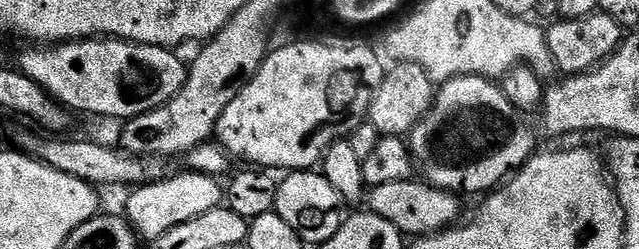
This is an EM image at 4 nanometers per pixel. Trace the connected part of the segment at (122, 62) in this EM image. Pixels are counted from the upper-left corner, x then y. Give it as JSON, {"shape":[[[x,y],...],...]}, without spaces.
{"shape":[[[98,36],[82,38],[76,42],[60,44],[29,44],[18,56],[16,65],[21,73],[27,75],[35,84],[39,84],[56,102],[70,111],[82,110],[85,114],[98,114],[101,118],[121,118],[128,120],[151,112],[167,100],[171,100],[183,88],[187,73],[186,63],[176,58],[172,49],[164,46],[152,46],[142,42],[130,42],[124,38]]]}

